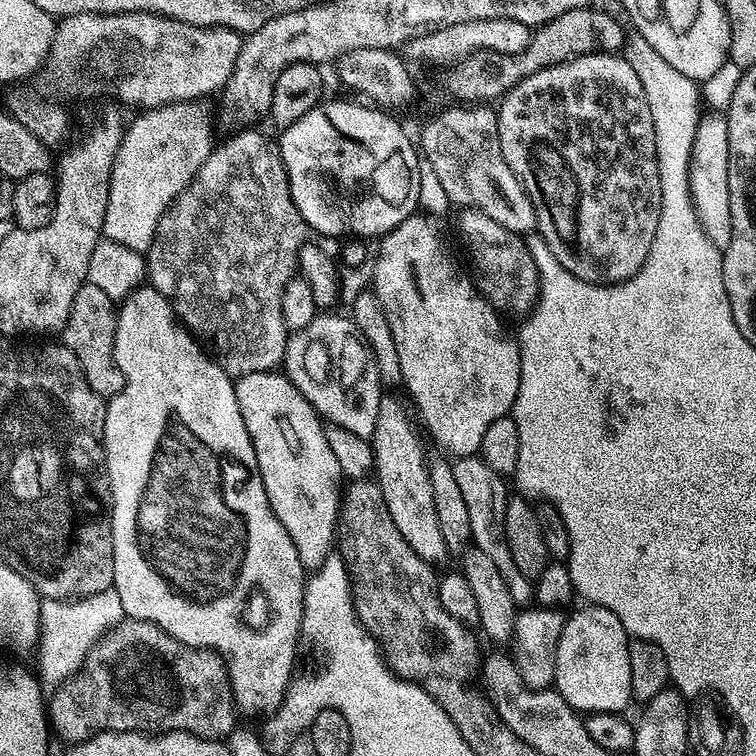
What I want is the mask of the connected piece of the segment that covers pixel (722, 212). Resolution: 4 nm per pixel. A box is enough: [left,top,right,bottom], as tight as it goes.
[691,117,733,249]

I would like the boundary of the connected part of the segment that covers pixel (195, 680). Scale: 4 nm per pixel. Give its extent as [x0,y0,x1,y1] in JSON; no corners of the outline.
[46,618,238,742]

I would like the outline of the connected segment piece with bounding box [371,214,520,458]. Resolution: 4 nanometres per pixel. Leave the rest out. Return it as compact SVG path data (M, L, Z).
M413 214L408 216L400 225L389 232L387 236L379 241L380 253L375 253L376 269L372 272L372 284L377 298L382 302L382 310L386 310L386 318L390 322L390 334L394 334L394 346L398 346L398 362L400 363L400 379L403 387L408 387L408 392L412 395L411 403L416 403L415 411L420 411L419 419L424 419L423 427L428 427L427 435L437 440L448 452L453 452L453 457L477 455L482 446L482 434L493 422L498 422L498 418L509 415L518 398L518 382L520 381L520 346L515 335L512 336L504 329L501 313L492 307L492 303L483 296L479 287L474 283L473 277L460 269L458 261L452 257L452 252L448 249L448 244L444 241L444 236L440 233L440 228L435 219L427 214Z

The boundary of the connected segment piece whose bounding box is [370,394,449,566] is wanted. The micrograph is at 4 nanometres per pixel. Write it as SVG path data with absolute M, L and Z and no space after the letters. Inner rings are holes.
M388 394L381 395L378 402L378 422L374 422L374 434L370 437L374 457L374 479L380 485L382 498L386 498L386 510L390 510L390 518L394 518L394 526L398 526L398 534L406 538L410 550L414 550L418 558L430 565L439 566L443 560L449 559L449 554L446 541L442 539L442 526L438 526L438 510L434 510L430 459L428 460L427 454L424 453L425 437L409 405L405 404L398 397Z

